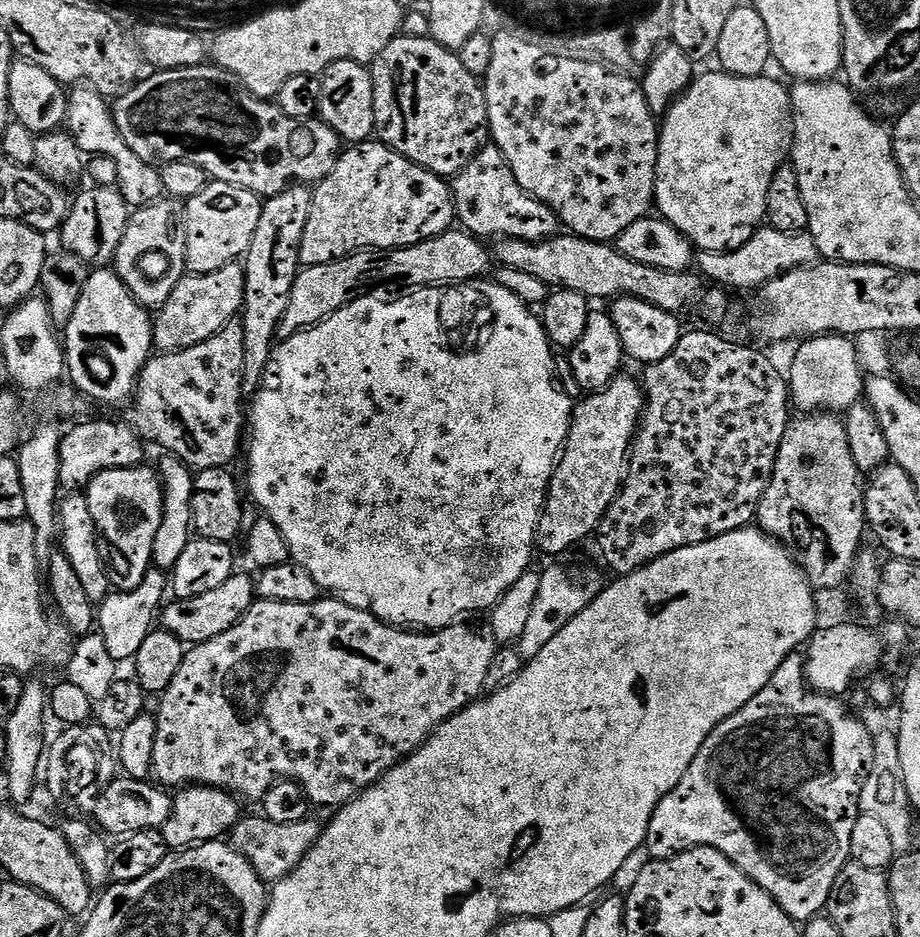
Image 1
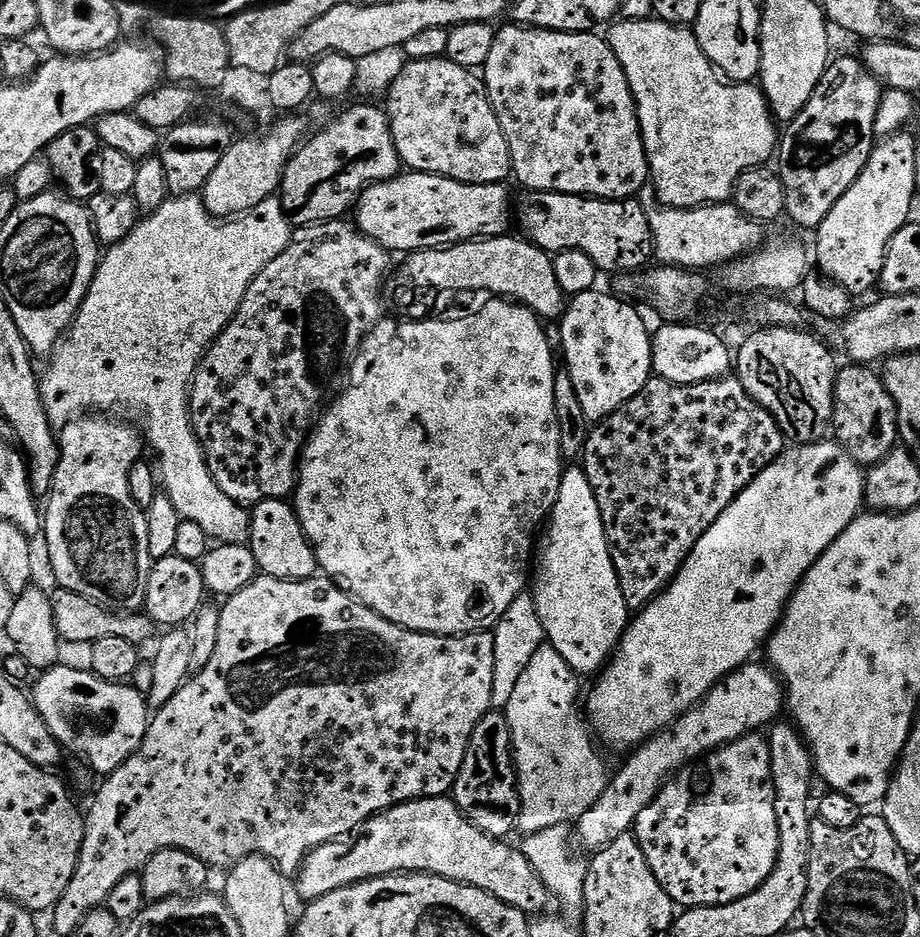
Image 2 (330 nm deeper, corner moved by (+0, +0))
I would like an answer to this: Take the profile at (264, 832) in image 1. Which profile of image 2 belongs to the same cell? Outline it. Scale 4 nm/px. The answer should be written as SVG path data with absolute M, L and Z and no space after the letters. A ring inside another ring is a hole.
M429 796L426 800L411 800L388 808L384 812L377 812L350 834L315 848L304 859L304 865L298 873L300 896L304 902L311 902L326 894L334 894L334 890L342 890L351 884L361 884L363 880L397 874L427 874L446 878L450 882L474 886L498 898L498 902L506 902L506 906L514 906L525 914L540 911L543 913L545 911L543 908L550 904L548 887L544 885L542 878L538 878L526 854L519 847L511 848L503 839L488 836L478 826L472 824L460 812L455 801L448 796Z

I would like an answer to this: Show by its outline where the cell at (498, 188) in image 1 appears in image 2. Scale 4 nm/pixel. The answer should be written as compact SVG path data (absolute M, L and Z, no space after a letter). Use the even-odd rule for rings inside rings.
M527 190L519 194L521 196L517 195L514 200L515 223L520 223L523 239L538 245L543 252L581 251L604 274L627 274L649 267L654 256L652 235L650 222L646 222L646 210L642 210L639 199L598 200L590 196Z

